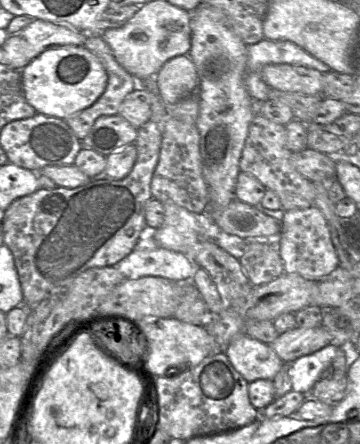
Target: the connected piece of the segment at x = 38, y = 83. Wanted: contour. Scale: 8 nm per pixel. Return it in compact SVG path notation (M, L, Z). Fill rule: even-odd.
M83 46L47 49L21 70L21 77L24 97L36 112L60 119L73 116L94 104L105 91L108 80L99 59Z

